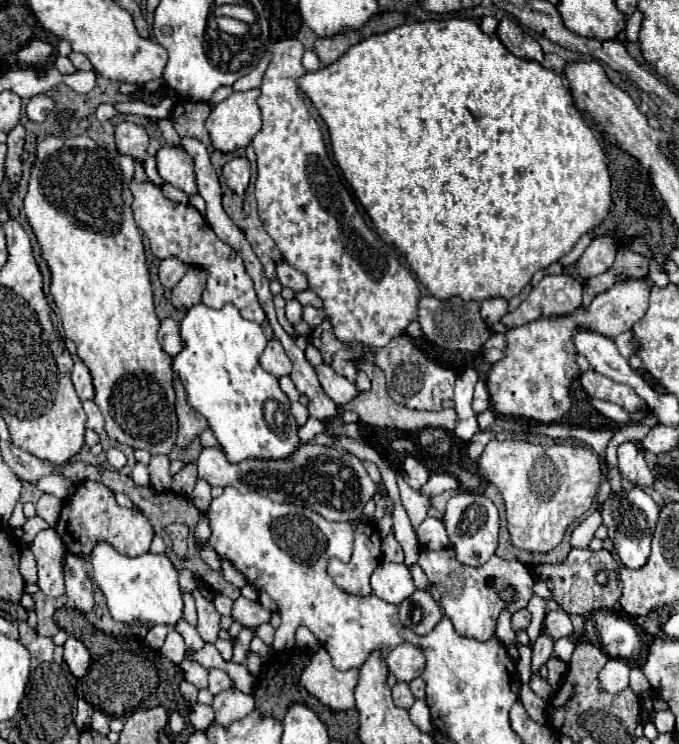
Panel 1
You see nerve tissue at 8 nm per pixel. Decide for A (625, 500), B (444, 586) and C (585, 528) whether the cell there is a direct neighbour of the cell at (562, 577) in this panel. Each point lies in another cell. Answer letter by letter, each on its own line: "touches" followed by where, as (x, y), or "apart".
A: touches (617, 558)
B: touches (531, 572)
C: touches (579, 548)

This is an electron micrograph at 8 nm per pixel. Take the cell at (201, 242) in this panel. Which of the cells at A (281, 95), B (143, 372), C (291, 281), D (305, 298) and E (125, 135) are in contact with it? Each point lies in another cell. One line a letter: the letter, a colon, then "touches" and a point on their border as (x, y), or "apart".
A: apart
B: touches (132, 209)
C: apart
D: apart
E: touches (153, 182)

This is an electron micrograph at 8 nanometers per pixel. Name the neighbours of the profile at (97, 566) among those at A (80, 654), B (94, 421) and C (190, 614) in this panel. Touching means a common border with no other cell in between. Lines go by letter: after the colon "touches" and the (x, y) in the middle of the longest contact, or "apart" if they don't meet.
A: apart
B: apart
C: touches (183, 605)

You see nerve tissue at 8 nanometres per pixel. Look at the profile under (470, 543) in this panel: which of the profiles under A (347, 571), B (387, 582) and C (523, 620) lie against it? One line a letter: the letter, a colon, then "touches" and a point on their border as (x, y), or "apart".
A: apart
B: apart
C: apart

